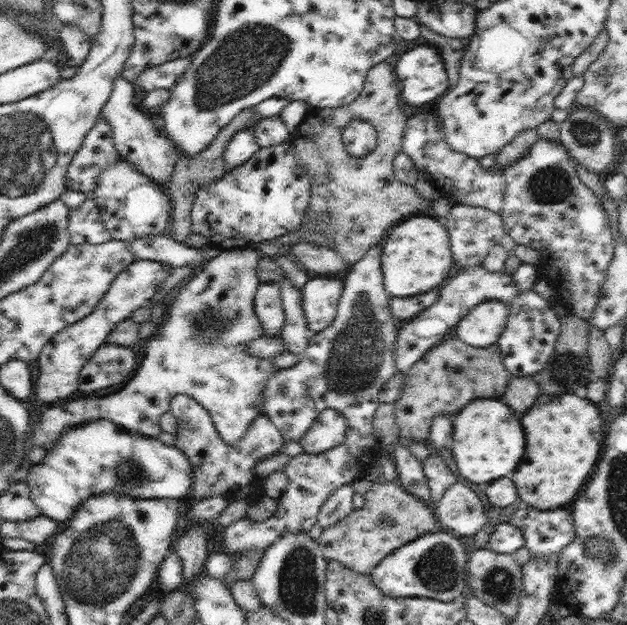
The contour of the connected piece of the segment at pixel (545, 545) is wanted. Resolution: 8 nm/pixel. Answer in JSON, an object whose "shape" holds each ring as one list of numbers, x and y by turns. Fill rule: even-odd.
{"shape":[[521,499,516,501,519,507,512,514,510,523,523,531,525,547,530,557,543,557,551,553,560,553,575,537,575,523,570,508,541,511,527,507]]}

